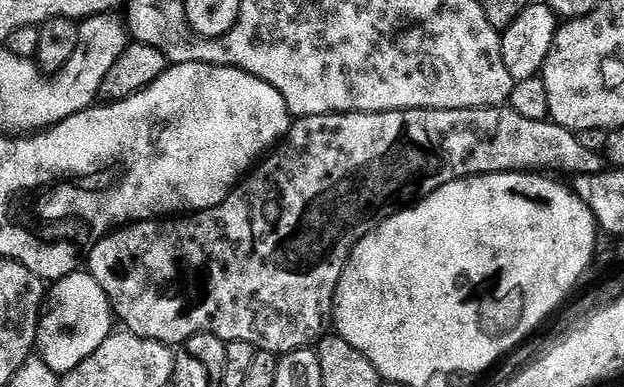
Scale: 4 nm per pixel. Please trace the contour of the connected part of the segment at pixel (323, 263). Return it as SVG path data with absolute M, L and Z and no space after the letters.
M508 106L302 116L292 121L284 139L230 191L223 203L176 218L138 220L118 227L92 245L87 271L107 294L114 317L120 323L122 320L128 331L146 340L162 340L173 346L176 340L210 332L224 342L238 340L262 352L284 354L322 335L321 327L325 320L327 324L331 312L331 289L338 278L329 255L336 250L341 235L368 212L383 207L416 180L444 177L448 168L453 174L484 174L524 172L536 169L535 166L559 166L569 174L592 174L606 171L607 160L602 153L587 150L574 129L554 124L552 119L523 118L523 114Z

